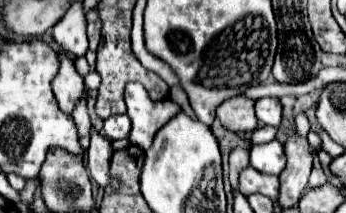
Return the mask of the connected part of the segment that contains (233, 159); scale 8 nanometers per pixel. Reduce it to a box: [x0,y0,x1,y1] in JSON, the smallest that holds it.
[230,147,248,191]

